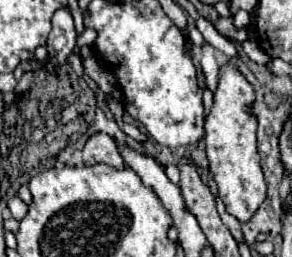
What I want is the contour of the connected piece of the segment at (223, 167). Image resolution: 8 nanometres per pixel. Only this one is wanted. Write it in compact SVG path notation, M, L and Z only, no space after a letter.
M227 63L219 71L219 87L215 93L213 109L205 119L205 147L209 169L219 183L219 195L227 207L227 213L235 215L239 221L249 221L267 197L267 185L257 155L257 121L247 113L247 107L253 103L253 99L253 87L231 63Z

